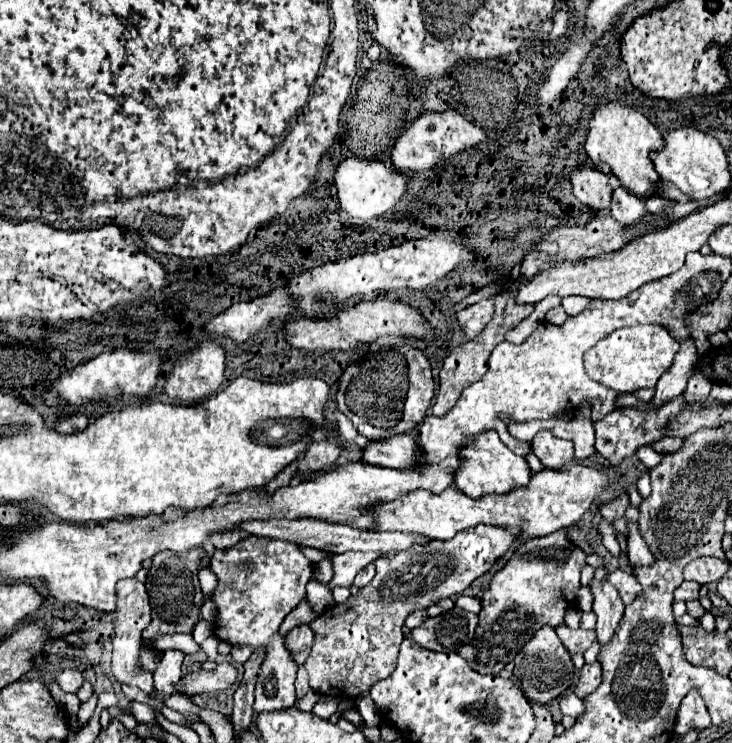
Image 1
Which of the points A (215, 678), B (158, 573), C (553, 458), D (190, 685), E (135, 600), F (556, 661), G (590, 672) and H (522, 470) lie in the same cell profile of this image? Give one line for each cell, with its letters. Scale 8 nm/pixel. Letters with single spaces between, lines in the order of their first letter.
A D
B
C
E
F
G
H

